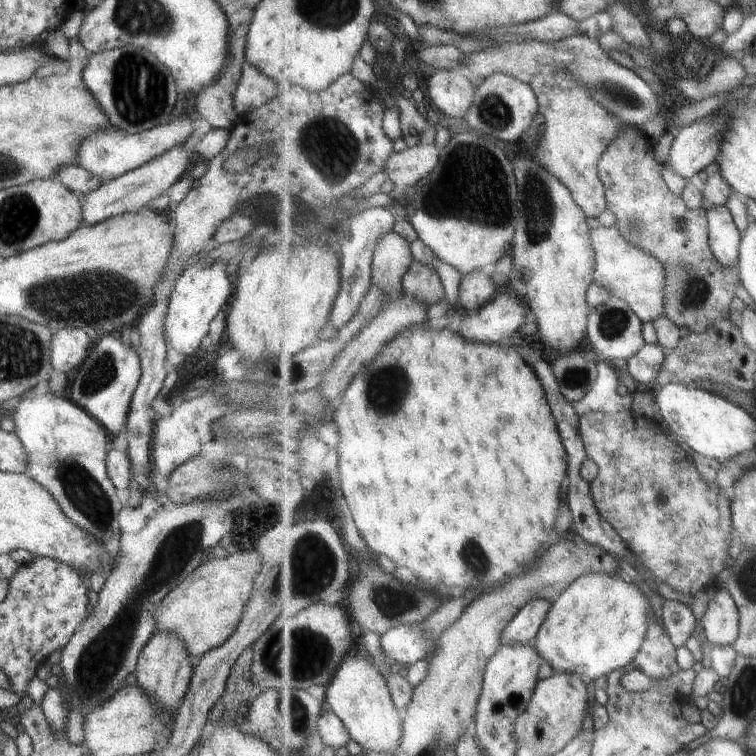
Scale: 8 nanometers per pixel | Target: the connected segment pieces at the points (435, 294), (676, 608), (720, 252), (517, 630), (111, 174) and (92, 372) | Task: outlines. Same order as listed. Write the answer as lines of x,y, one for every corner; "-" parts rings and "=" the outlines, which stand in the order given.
418,260
403,279
403,288
407,295
428,303
429,306
446,298
446,288
440,274
432,266
426,266
=
664,594
663,607
664,625
671,635
673,644
678,649
683,648
692,638
698,620
690,605
677,599
670,599
670,594
=
728,206
709,210
711,246
717,258
729,267
739,267
743,234
734,222
=
546,598
532,600
506,628
503,643
536,646
537,637
546,620
549,620
552,608
553,603
=
182,118
182,120
170,122
164,126
156,126
156,128
150,128
134,135
108,125
105,129
95,131
83,138
73,164
90,172
90,175
96,176
100,183
110,182
110,180
147,164
151,159
163,155
175,145
184,144
193,133
191,123
190,118
=
120,333
100,334
96,344
89,350
87,358
78,370
70,377
66,393
75,404
84,408
107,432
117,436
141,380
141,363
137,350
126,345

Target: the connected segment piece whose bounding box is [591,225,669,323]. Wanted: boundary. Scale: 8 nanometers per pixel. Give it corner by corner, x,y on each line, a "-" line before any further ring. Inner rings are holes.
602,225
593,230
593,244
597,250
595,283
608,287
613,296
621,297
633,306
643,322
652,322
665,315
666,280
669,278
665,264
625,236
618,226

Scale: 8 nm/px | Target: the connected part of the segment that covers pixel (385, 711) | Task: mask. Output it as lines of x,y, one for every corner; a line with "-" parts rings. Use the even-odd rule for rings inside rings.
357,654
346,656
341,663
334,681
328,686
326,706
329,710
338,714
338,717
348,726
354,741
357,741
365,752
382,751
394,755
400,747
403,738
404,714
398,710
393,700
393,692
389,688
390,681
378,672
378,664
372,664
370,660

